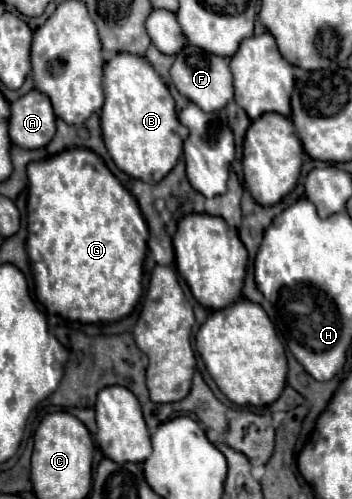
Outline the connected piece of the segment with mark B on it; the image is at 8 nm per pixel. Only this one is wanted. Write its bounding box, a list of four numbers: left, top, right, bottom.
[102,54,188,182]

